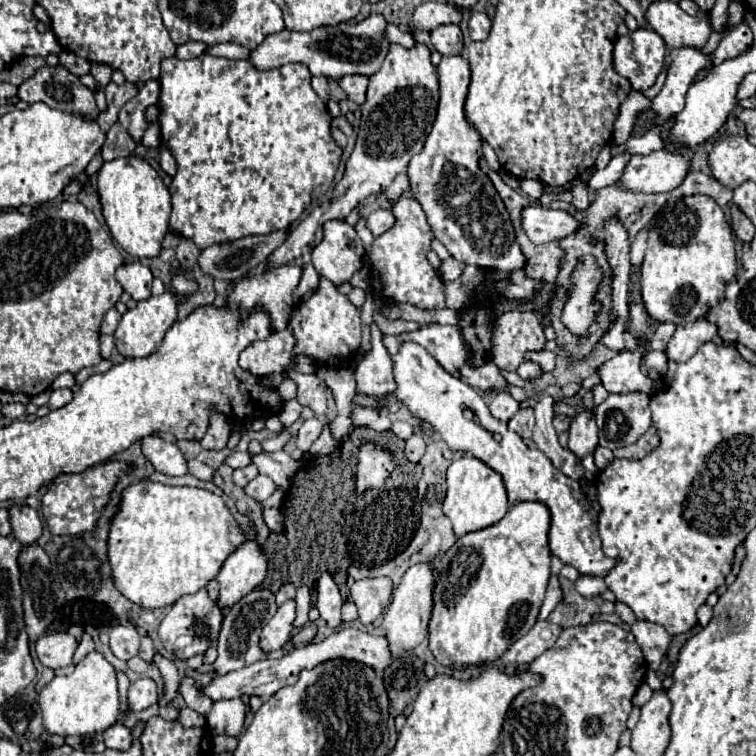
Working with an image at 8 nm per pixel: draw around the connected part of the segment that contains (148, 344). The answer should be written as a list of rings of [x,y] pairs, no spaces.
[[[165,291],[159,297],[149,297],[145,301],[139,301],[137,307],[129,309],[121,317],[119,327],[113,333],[117,351],[125,359],[129,359],[129,357],[149,357],[149,353],[153,353],[153,349],[157,349],[157,345],[161,345],[165,331],[175,323],[175,319],[177,319],[177,301],[169,291]]]

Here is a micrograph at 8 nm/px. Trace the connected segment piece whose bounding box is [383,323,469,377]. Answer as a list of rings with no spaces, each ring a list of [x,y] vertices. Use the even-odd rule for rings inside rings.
[[[433,323],[421,331],[411,331],[411,333],[401,333],[401,335],[385,335],[383,343],[385,343],[387,351],[393,355],[393,353],[397,353],[399,345],[407,339],[423,345],[443,365],[443,369],[453,373],[455,377],[459,377],[459,367],[465,365],[465,361],[469,357],[469,351],[463,345],[459,327]]]

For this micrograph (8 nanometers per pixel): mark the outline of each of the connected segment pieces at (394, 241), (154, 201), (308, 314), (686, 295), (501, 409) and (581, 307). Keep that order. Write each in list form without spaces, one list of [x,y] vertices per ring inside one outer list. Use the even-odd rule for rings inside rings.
[[[401,197],[391,207],[397,223],[385,235],[379,235],[373,243],[371,253],[367,255],[369,265],[373,267],[373,289],[377,295],[397,301],[397,303],[411,303],[421,309],[443,309],[445,307],[445,293],[443,281],[439,273],[429,265],[425,253],[431,249],[431,227],[421,205],[415,199]]]
[[[135,155],[105,161],[97,173],[97,193],[105,223],[115,241],[133,257],[157,257],[161,251],[161,239],[169,231],[171,215],[171,195],[159,173]]]
[[[321,279],[319,289],[311,295],[311,299],[299,303],[299,307],[293,309],[289,327],[293,329],[293,335],[297,339],[293,355],[305,353],[319,365],[347,367],[353,357],[351,353],[361,345],[361,311],[327,279]]]
[[[693,195],[667,203],[651,221],[641,265],[641,295],[647,313],[657,321],[671,321],[675,325],[693,323],[707,315],[723,299],[727,283],[735,278],[735,256],[733,229],[715,199]]]
[[[499,391],[493,395],[493,399],[489,401],[489,411],[493,413],[493,417],[497,417],[499,421],[509,421],[519,409],[519,403],[507,393],[507,391]]]
[[[583,257],[579,267],[573,273],[573,293],[563,309],[563,323],[569,331],[577,335],[587,335],[587,327],[593,321],[593,315],[599,311],[599,305],[593,303],[601,273],[597,271],[597,261],[593,257]]]

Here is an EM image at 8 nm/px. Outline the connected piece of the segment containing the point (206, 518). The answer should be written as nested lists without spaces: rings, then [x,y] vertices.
[[[139,481],[121,491],[121,503],[109,525],[109,563],[119,593],[141,607],[167,607],[189,593],[197,593],[217,577],[227,555],[245,541],[223,499],[199,487],[171,487]]]

